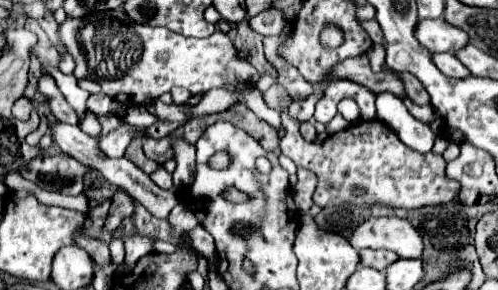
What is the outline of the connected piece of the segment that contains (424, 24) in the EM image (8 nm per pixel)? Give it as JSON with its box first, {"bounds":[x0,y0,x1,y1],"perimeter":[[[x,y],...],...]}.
{"bounds":[415,17,469,53],"perimeter":[[[443,17],[433,21],[419,21],[415,37],[431,53],[443,53],[443,51],[457,53],[469,43],[467,33],[457,27],[451,27]]]}

